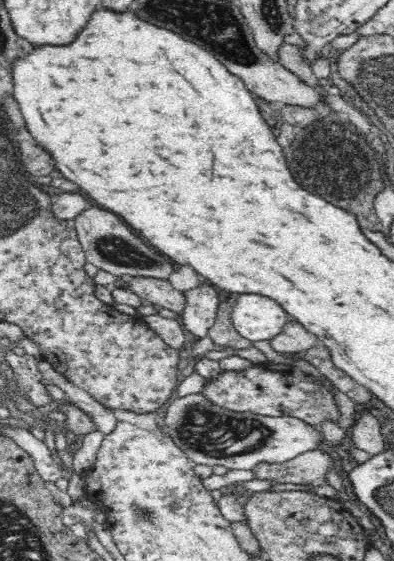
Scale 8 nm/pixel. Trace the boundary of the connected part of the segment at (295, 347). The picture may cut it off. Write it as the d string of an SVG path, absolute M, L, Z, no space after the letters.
M294 319L285 324L281 334L270 340L272 348L284 355L302 354L317 344L319 344L317 336Z

